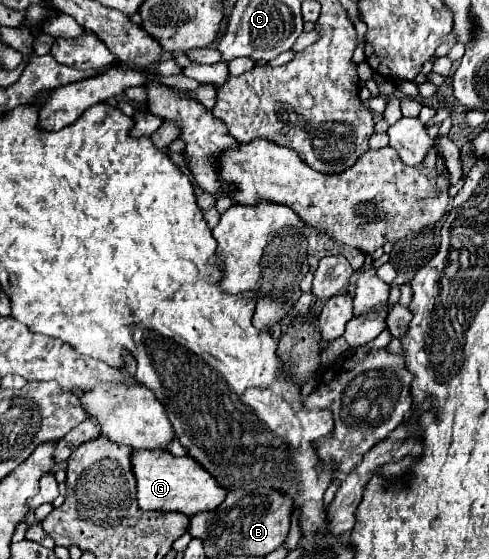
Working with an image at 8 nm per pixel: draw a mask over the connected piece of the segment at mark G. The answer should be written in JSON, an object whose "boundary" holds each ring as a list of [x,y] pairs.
{"boundary":[[[133,450],[133,474],[137,478],[137,502],[141,510],[161,510],[161,512],[183,512],[193,516],[203,510],[213,510],[225,500],[225,490],[215,482],[209,472],[205,472],[193,458],[189,456],[171,456],[167,450]]]}

